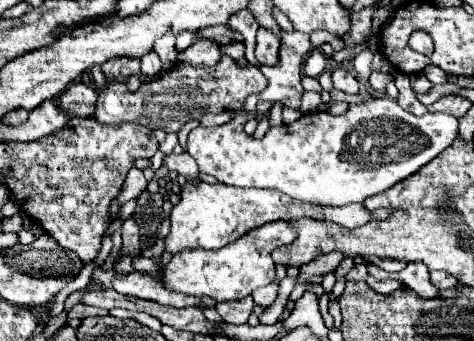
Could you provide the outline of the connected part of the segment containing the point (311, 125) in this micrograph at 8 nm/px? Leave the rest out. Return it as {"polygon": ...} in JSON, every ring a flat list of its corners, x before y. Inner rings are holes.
{"polygon":[[380,96,368,98,362,104,350,104,348,112,342,116,332,116,330,112,302,114,290,124,272,126,262,138,246,134,240,118,214,128,198,126,188,134,188,154,196,160,200,172,212,174,222,184,240,188,274,188,292,196,294,200,322,206,344,206,350,202,362,202,368,196,388,190,442,154,456,138,458,120,454,116,424,114,418,118,400,108,396,100]]}

